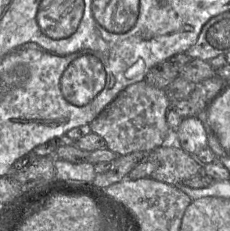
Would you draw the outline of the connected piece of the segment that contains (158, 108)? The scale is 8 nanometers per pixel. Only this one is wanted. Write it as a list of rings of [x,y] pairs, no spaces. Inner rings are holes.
[[[138,82],[125,88],[91,123],[91,132],[101,136],[106,147],[117,155],[135,151],[149,153],[170,141],[171,132],[167,123],[170,101],[165,89]]]

